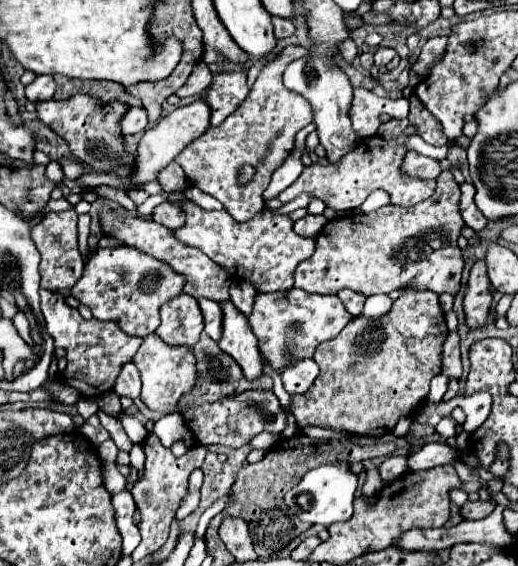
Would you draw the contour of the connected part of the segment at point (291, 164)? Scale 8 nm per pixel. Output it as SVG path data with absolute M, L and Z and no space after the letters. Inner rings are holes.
M306 147L300 149L300 151L294 151L294 153L284 161L284 165L276 171L276 175L272 175L270 187L262 193L262 195L264 195L264 203L266 203L268 199L276 199L276 197L282 193L282 189L286 189L288 185L292 185L292 183L298 179L298 175L302 173L300 157L302 157L304 153L308 153L308 155L314 159L314 153L308 151Z

